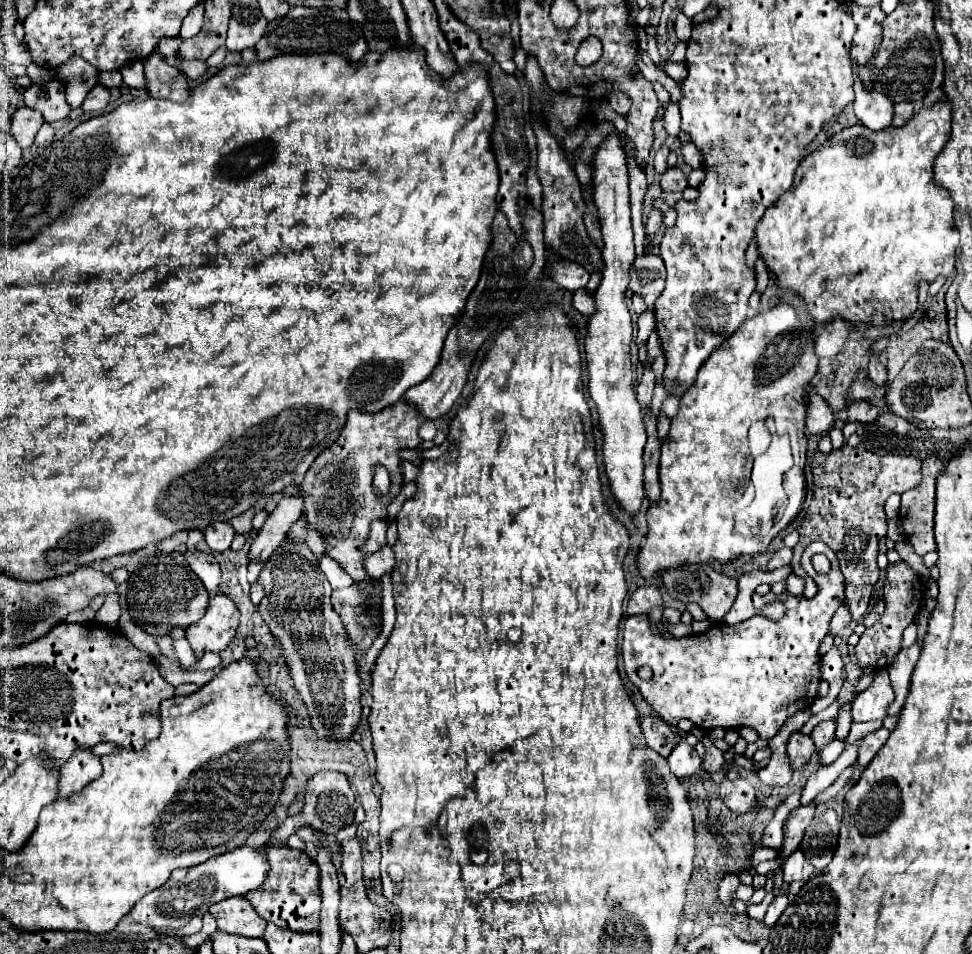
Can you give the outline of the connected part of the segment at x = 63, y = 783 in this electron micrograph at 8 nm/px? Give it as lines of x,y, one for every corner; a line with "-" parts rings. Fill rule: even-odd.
90,749
76,751
76,755
72,755
72,759
68,759
68,763
60,769
58,797
66,799
74,793
80,793
88,783
92,783
100,775
102,775
100,757
96,757

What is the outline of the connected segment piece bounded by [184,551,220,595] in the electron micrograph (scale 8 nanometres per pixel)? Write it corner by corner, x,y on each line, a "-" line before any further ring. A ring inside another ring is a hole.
186,551
184,553
190,569
204,581
206,589
210,595
218,593
218,583
220,583
220,565
214,559
212,553
204,553
204,551

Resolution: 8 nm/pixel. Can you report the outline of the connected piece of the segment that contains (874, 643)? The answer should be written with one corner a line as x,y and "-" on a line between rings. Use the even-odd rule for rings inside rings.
898,561
888,565
886,569
886,579
884,579
884,603
886,611
884,615
864,631
860,637
860,643
856,645
856,657
860,667
870,667
870,669
882,669
892,663
896,653
900,651
900,641
902,641
902,631
914,621
918,609
920,609
920,593
922,593
922,581
918,575
908,567
908,563

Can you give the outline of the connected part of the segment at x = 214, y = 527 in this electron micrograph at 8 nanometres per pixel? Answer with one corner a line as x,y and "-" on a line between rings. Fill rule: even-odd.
212,523
204,529
206,543
214,553
224,553
230,549
230,543
234,539
234,529
230,523

